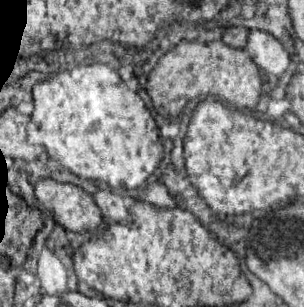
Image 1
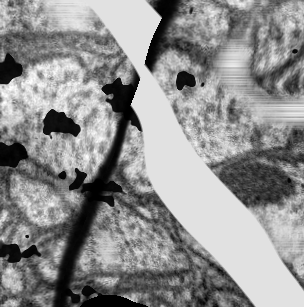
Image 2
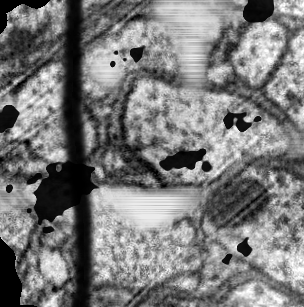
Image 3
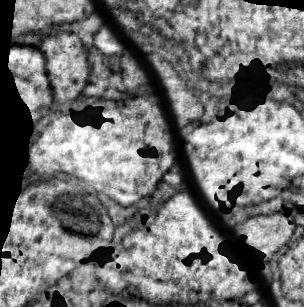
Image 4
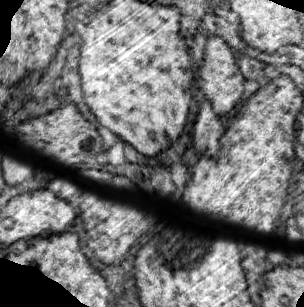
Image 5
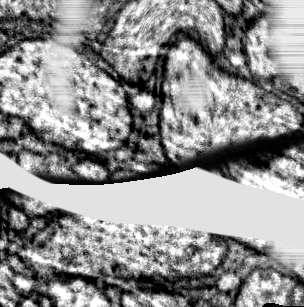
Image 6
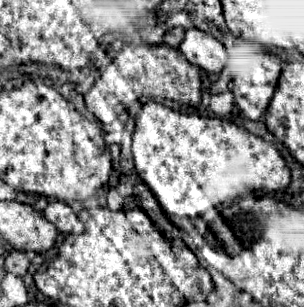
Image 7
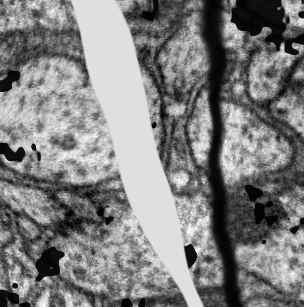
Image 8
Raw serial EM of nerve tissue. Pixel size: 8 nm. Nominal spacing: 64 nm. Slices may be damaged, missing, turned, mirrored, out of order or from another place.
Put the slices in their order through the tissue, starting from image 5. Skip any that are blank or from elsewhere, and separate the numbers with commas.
5, 6, 8, 2, 1, 3, 7, 4

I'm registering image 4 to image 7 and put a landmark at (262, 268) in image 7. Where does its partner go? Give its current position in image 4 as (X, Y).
(52, 251)

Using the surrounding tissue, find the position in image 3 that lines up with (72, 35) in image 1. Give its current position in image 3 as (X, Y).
(42, 29)

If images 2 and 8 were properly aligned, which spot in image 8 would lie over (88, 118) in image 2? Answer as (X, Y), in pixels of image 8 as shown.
(90, 126)

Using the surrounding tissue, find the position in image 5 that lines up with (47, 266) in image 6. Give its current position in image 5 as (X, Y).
(288, 112)

